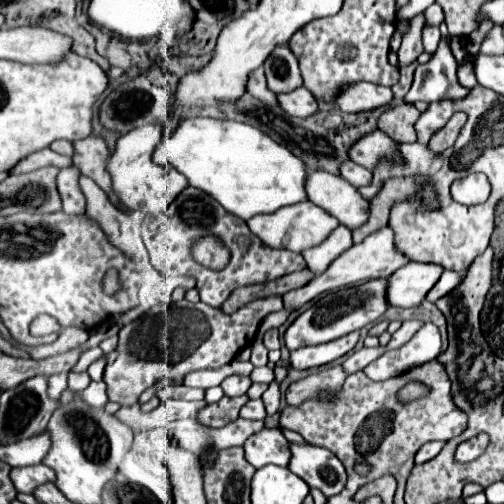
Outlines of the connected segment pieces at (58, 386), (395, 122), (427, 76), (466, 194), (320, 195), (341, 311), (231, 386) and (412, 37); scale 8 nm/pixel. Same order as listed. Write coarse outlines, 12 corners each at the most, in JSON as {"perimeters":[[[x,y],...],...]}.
{"perimeters":[[[54,374],[48,378],[50,396],[58,398],[66,388],[68,374]],[[398,104],[378,128],[396,142],[414,142],[418,110]],[[447,42],[414,72],[404,102],[464,100]],[[470,174],[450,186],[452,198],[476,205],[490,196],[486,174]],[[310,172],[308,200],[354,230],[370,202],[340,176]],[[386,278],[328,292],[286,330],[286,348],[326,344],[376,322]],[[228,376],[220,386],[226,396],[242,396],[250,388],[248,376]],[[422,14],[412,18],[398,50],[398,68],[422,54]]]}

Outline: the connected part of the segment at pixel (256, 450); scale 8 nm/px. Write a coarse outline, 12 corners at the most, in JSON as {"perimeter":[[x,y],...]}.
{"perimeter":[[264,428],[244,442],[254,468],[288,466],[290,442],[280,428]]}

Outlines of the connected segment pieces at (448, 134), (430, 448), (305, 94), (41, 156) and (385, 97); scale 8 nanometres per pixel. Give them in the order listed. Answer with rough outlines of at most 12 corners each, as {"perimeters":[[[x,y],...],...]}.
{"perimeters":[[[454,114],[434,132],[428,148],[438,154],[456,142],[466,116]],[[428,442],[415,456],[415,464],[432,460],[444,442]],[[304,86],[278,94],[286,114],[308,118],[318,112],[316,98]],[[50,148],[28,156],[28,166],[72,166],[72,158]],[[368,82],[350,84],[336,96],[342,112],[358,114],[388,106],[394,92]]]}

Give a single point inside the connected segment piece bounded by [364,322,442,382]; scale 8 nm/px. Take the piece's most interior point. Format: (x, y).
(426, 345)

